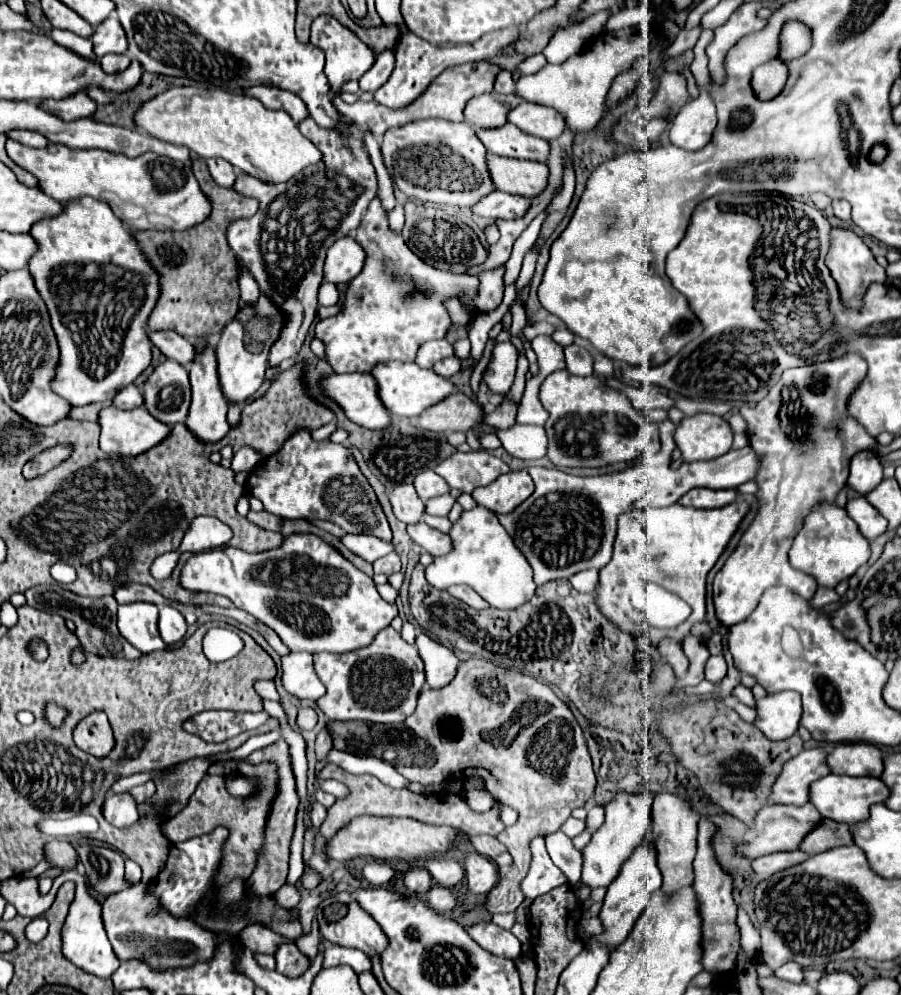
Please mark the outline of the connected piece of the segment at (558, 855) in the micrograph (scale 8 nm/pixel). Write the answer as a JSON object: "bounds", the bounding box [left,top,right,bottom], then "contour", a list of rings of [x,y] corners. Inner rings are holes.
{"bounds":[545,830,583,886],"contour":[[[557,830],[553,834],[547,834],[545,842],[547,842],[547,852],[555,862],[555,866],[559,866],[567,874],[571,886],[577,884],[577,880],[581,878],[583,858],[581,852],[575,850],[575,846],[571,844],[571,838],[565,836],[561,830]]]}

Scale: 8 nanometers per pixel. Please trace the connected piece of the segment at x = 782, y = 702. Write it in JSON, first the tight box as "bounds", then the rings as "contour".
{"bounds":[755,692,801,740],"contour":[[[777,692],[757,700],[755,726],[769,740],[787,740],[799,728],[801,696],[797,692]]]}

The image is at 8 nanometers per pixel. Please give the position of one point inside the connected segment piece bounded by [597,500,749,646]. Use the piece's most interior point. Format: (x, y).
(676, 547)

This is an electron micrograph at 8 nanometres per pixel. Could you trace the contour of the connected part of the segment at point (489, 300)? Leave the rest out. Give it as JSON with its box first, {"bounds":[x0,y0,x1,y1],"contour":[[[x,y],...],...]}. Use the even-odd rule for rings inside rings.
{"bounds":[471,268,505,314],"contour":[[[495,268],[479,274],[481,286],[479,286],[479,296],[471,302],[471,306],[477,308],[479,314],[495,310],[501,300],[503,300],[503,272],[505,268]]]}

